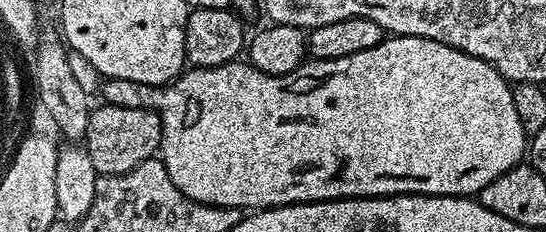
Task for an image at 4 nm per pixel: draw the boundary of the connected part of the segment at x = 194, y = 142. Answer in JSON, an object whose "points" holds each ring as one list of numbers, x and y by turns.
{"points":[[388,36,377,47,369,47,369,51,357,51,357,55,345,55,341,59,329,59,328,61,308,60,299,65,289,75,265,75,265,71,257,71,246,60,236,59,225,63,221,67,209,67,208,69,188,68,179,74,170,85,142,85,133,83,129,79,117,79,116,77,104,80,101,85,102,92,107,92,106,100,113,105,137,105,153,109,161,119,161,143,159,153,165,171,169,171,169,179,173,179,173,185,177,191,181,191,189,199,197,203,206,205,216,205,217,207,229,207,240,211,258,211,260,209,276,209,282,205,304,205,310,201,341,201,344,197,393,197,396,195,422,195,425,197,469,197,474,198,486,185,493,183,505,171,509,171,515,165,524,160,525,154,529,149,529,135,521,127,521,119,517,116,516,109,513,108,512,86,509,82,493,68,489,63,477,59,473,55,463,53,459,49,449,47,445,43,437,43,433,39,421,39,420,37,396,37]]}

